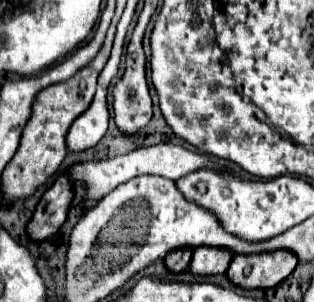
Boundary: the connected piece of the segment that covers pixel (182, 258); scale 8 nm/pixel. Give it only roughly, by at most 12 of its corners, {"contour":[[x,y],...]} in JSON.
{"contour":[[190,249],[172,251],[166,269],[182,273],[190,263]]}

